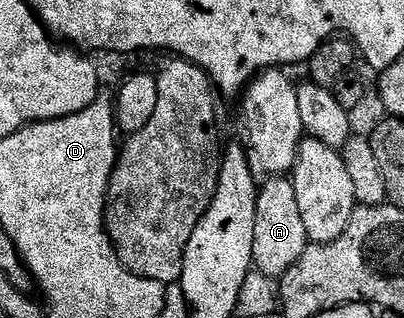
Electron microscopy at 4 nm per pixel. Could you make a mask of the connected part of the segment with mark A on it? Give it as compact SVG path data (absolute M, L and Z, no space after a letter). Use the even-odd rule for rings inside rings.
M271 176L266 181L259 186L257 212L253 220L253 266L267 278L278 280L285 272L289 272L289 268L293 268L293 264L297 264L297 260L301 260L309 241L292 179Z

